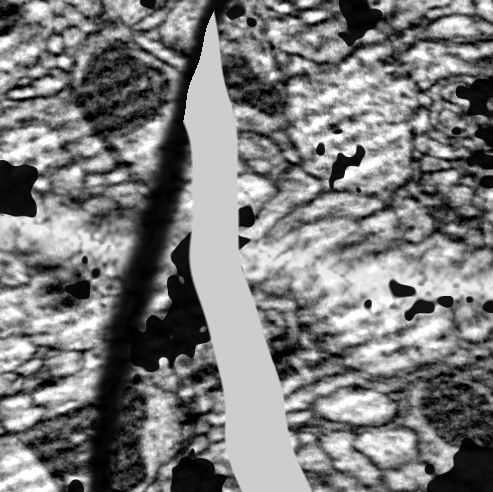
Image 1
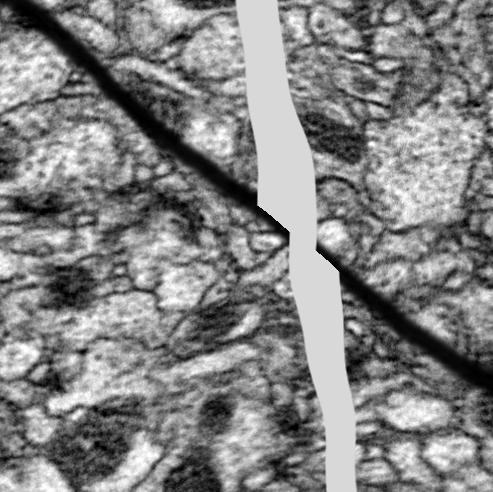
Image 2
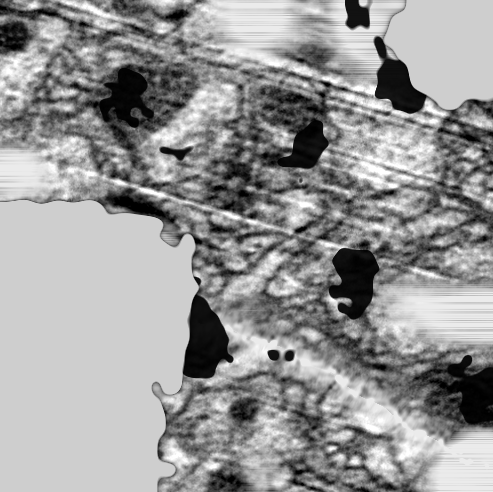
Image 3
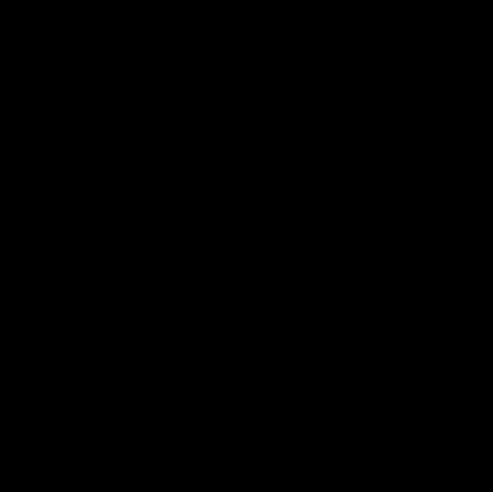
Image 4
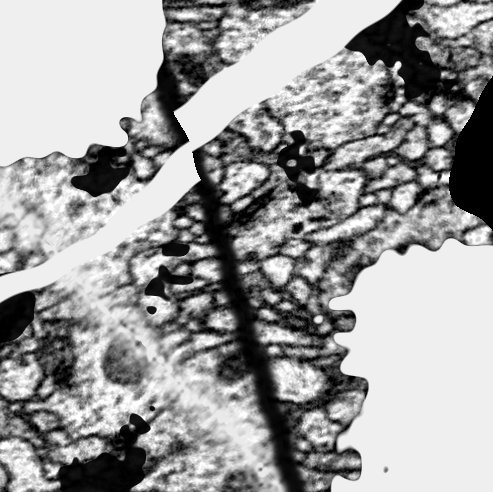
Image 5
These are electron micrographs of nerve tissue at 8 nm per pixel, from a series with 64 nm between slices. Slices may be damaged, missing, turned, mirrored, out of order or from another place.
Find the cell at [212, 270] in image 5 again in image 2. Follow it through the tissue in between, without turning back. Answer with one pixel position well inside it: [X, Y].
[269, 272]

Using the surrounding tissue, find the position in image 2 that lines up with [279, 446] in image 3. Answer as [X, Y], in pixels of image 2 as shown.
[260, 440]

